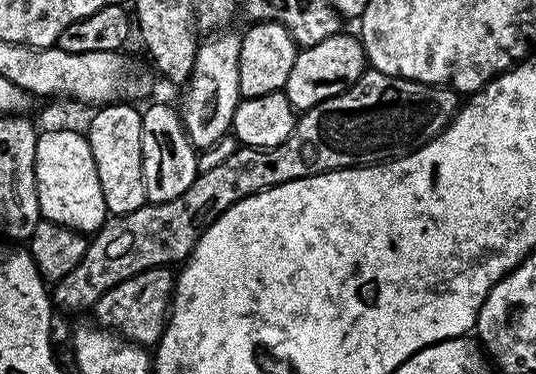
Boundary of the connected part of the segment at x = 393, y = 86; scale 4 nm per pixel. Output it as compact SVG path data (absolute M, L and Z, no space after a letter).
M367 70L363 73L355 85L345 90L343 93L337 94L335 97L329 98L327 101L321 102L319 105L313 106L311 109L304 111L302 115L296 119L295 132L289 134L289 138L285 138L285 142L281 142L281 146L273 146L272 148L245 148L236 147L233 154L229 154L229 158L225 158L225 162L221 162L221 166L213 166L213 170L205 170L196 176L193 186L189 186L189 190L185 190L185 194L181 194L181 198L173 198L173 202L168 204L152 204L150 202L143 204L137 210L133 210L124 216L111 216L107 223L94 233L93 239L88 243L85 250L85 258L81 258L81 262L73 269L64 280L58 281L53 288L53 300L56 305L59 304L67 312L83 312L94 309L95 304L109 290L113 290L113 286L117 286L121 282L125 282L125 278L133 278L137 273L144 272L150 268L162 268L164 266L174 265L174 260L178 262L186 261L195 249L195 243L201 238L201 234L206 230L209 224L225 210L229 210L229 206L233 206L238 200L249 198L253 194L263 192L266 188L273 186L281 186L285 182L293 182L302 176L312 176L313 174L325 174L333 170L341 170L342 168L357 168L364 164L382 164L384 160L393 160L396 156L408 156L415 149L420 148L422 144L427 144L430 140L434 140L437 134L441 134L443 129L450 124L452 118L461 107L460 97L454 88L441 84L422 84L416 80L406 80L400 76L390 76L389 74L381 74L374 70Z

